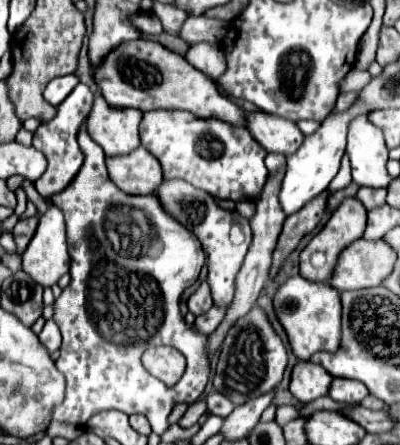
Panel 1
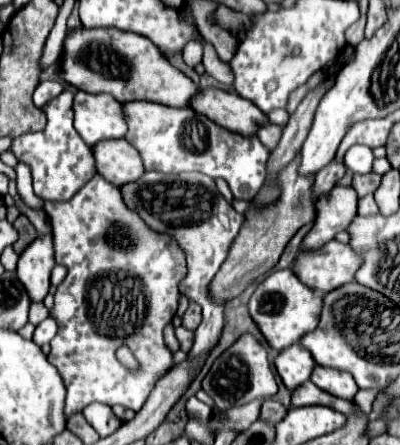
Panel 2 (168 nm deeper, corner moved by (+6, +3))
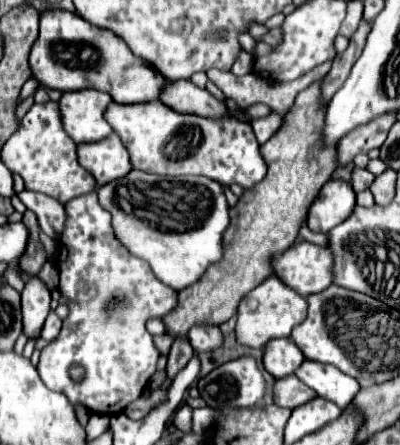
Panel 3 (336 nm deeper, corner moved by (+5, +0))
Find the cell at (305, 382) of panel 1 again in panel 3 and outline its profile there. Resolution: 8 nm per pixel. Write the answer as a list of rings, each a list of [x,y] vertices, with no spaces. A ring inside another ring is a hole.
[[[286,338],[286,340],[266,342],[262,360],[264,360],[266,372],[270,372],[274,378],[282,378],[282,376],[294,374],[298,364],[302,364],[304,356],[298,350],[298,346],[290,338]]]

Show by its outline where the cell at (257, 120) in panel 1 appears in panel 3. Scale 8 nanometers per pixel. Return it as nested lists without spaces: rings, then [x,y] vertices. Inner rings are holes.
[[[168,80],[166,88],[162,88],[160,102],[172,110],[198,114],[204,118],[218,118],[228,114],[226,104],[218,102],[208,90],[194,86],[190,80]]]

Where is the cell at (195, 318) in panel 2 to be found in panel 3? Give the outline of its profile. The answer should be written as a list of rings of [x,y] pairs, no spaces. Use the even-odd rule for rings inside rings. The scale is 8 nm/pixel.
[[[194,326],[188,332],[188,340],[194,348],[194,352],[214,352],[222,346],[224,338],[218,326]]]

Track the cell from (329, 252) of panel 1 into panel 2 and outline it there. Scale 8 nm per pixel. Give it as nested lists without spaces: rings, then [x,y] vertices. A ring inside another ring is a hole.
[[[335,185],[331,193],[321,197],[317,203],[317,217],[311,231],[301,243],[301,253],[321,249],[327,241],[335,239],[337,233],[345,231],[357,215],[357,193],[351,187]]]

